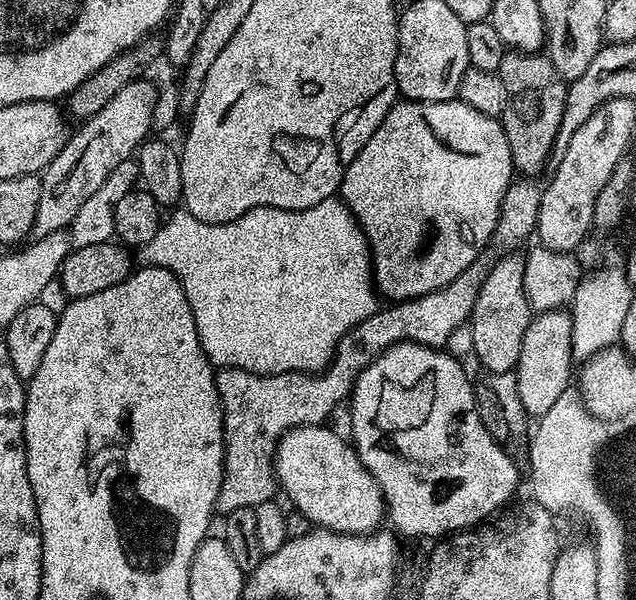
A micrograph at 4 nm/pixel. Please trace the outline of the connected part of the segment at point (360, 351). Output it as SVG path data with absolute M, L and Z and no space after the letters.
M490 255L478 256L453 282L444 288L433 290L424 296L415 296L411 300L400 300L380 307L365 322L351 328L341 338L335 348L335 357L330 364L318 374L310 372L278 372L272 376L262 376L240 368L220 368L215 373L215 385L219 401L223 407L223 485L215 503L216 513L226 514L242 508L256 508L261 502L276 499L277 481L275 479L275 451L279 445L279 437L284 436L290 428L299 428L302 424L323 424L331 416L331 411L339 403L346 401L355 389L355 380L377 357L389 346L400 344L402 340L412 340L414 344L424 344L430 348L443 348L449 338L462 324L471 319L471 311L477 302L477 294L481 294L481 286L485 286L485 278L489 278L493 260Z

